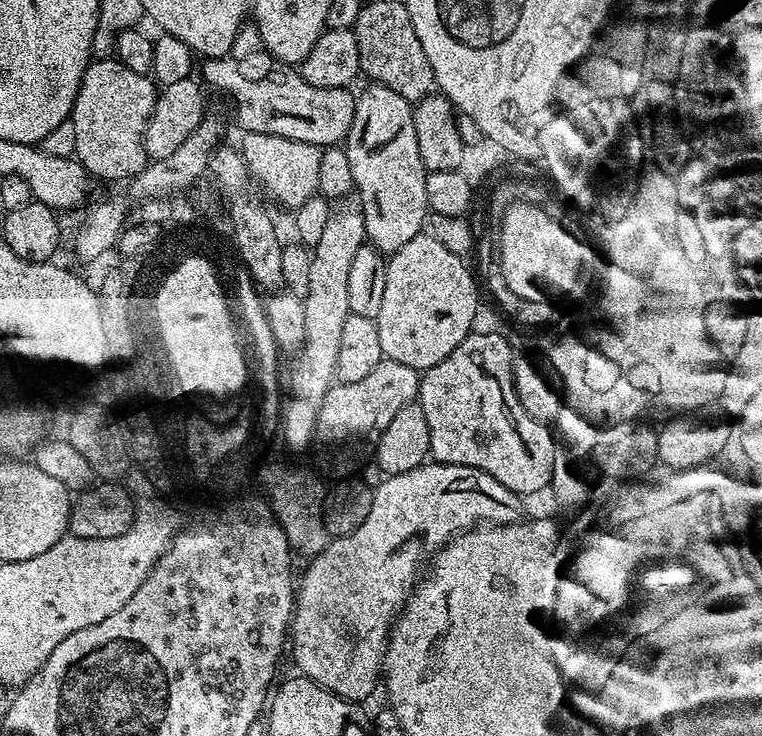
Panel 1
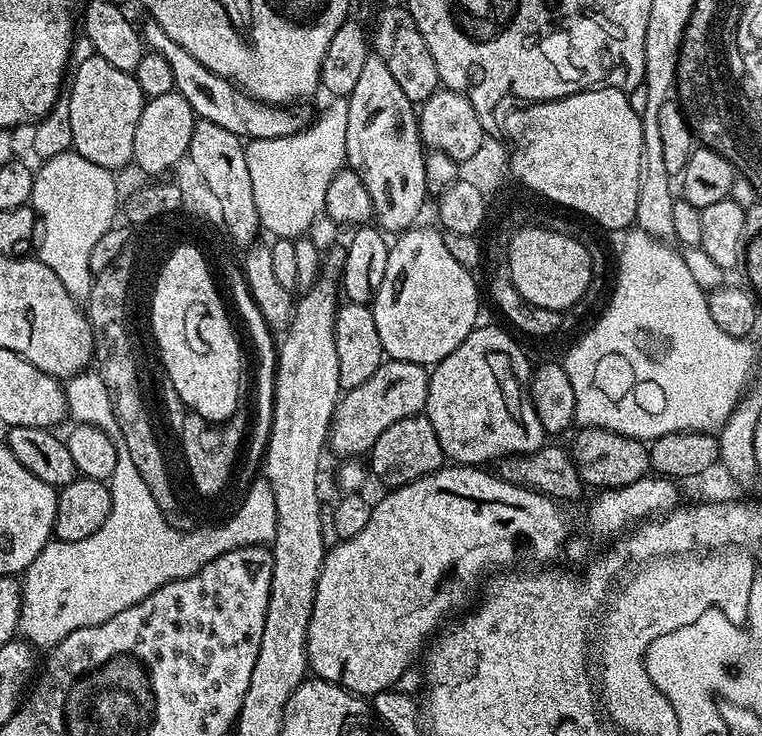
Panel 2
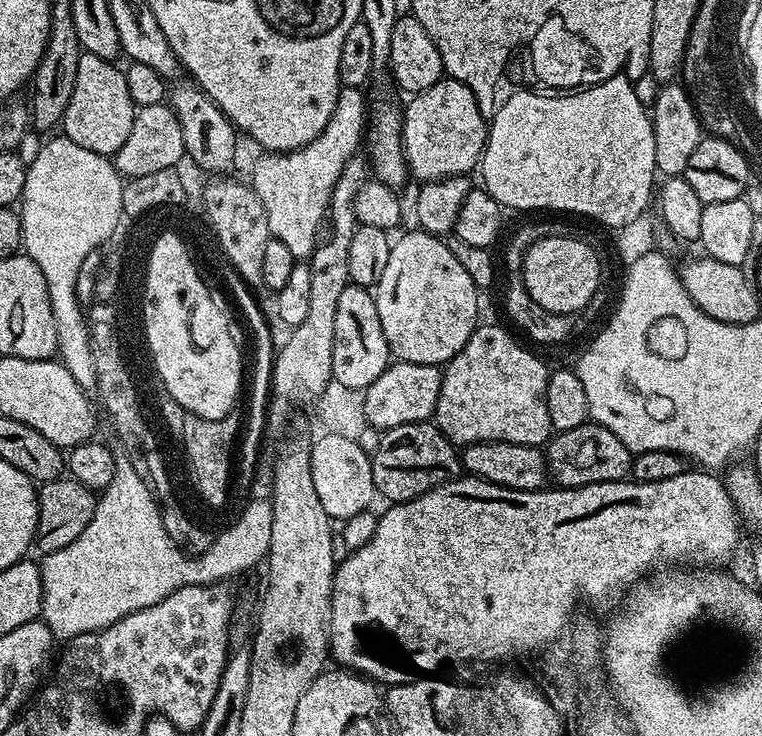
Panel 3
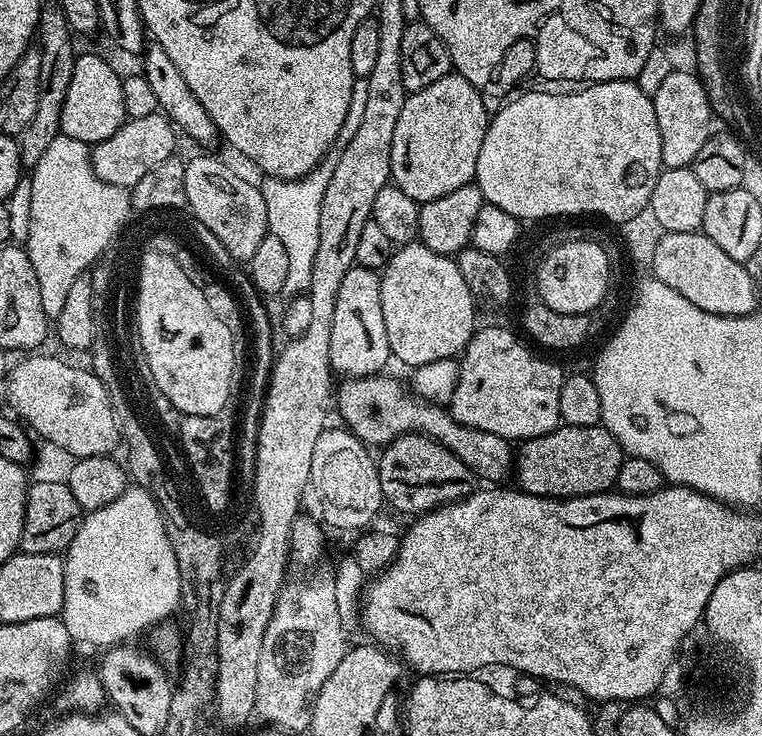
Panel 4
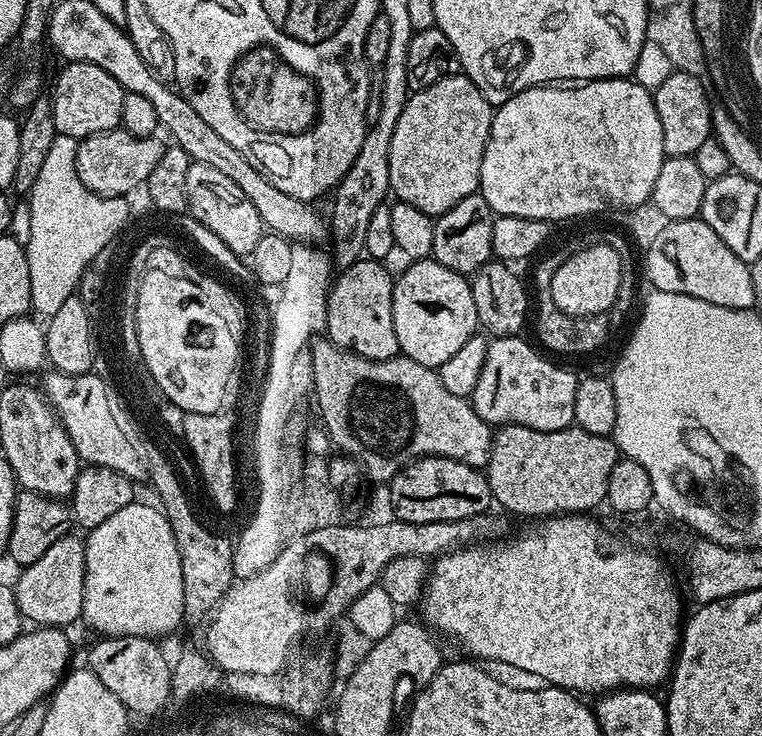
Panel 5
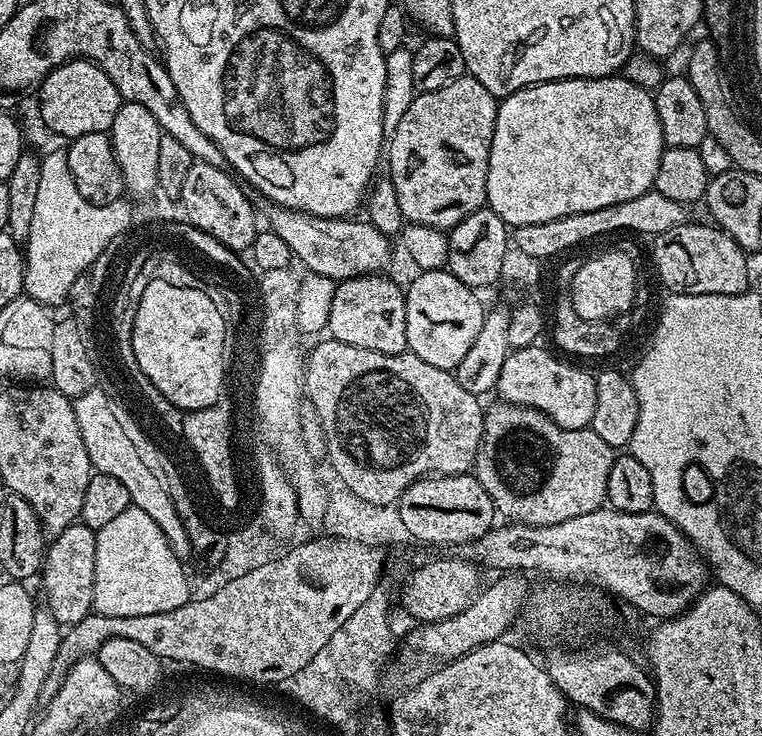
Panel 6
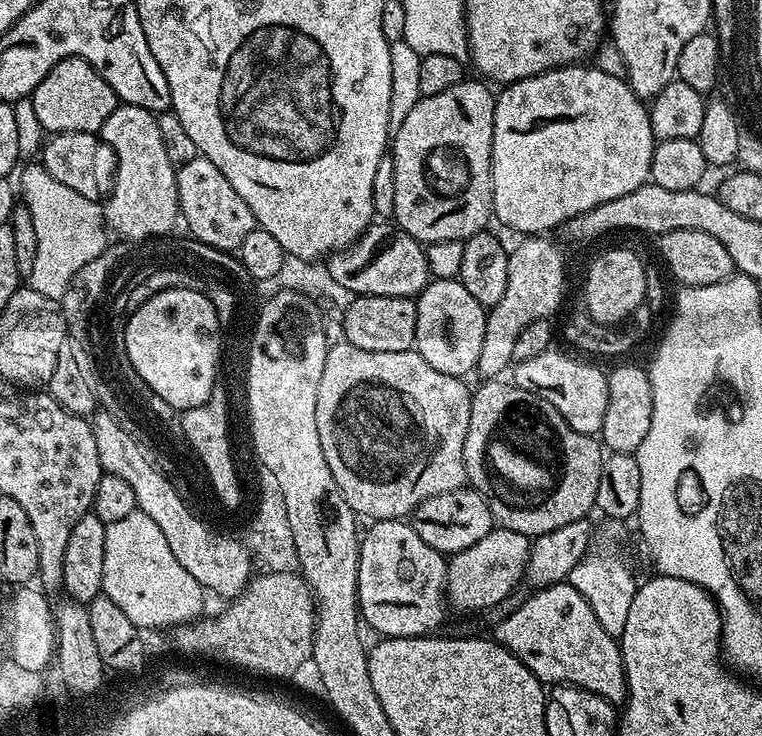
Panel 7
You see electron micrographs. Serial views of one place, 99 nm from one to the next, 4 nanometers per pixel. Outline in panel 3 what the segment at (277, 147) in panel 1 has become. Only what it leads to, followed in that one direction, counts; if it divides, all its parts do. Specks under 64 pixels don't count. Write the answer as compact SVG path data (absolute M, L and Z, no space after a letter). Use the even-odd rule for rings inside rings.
M341 87L340 97L334 106L332 121L306 146L293 152L260 154L252 168L252 189L262 198L266 209L266 222L273 240L282 242L298 262L311 257L321 235L320 223L325 223L332 191L352 156L362 144L362 125L366 120L366 96L358 88Z

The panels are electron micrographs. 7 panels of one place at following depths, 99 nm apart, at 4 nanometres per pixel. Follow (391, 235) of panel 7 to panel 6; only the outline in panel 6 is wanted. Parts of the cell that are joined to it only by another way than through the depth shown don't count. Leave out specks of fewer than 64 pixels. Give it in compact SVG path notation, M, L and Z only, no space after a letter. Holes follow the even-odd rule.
M269 203L262 216L268 219L267 227L278 238L283 238L290 246L293 257L308 267L314 276L325 276L334 281L349 280L355 276L371 276L385 271L388 259L392 256L393 241L382 230L374 230L367 219L360 218L322 218L314 214L299 212L293 208L282 208Z

